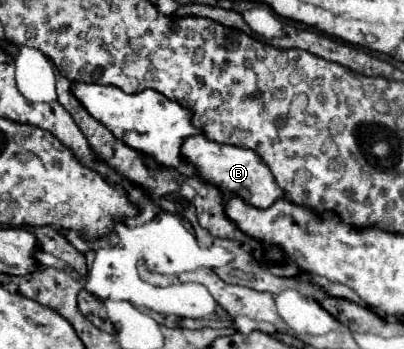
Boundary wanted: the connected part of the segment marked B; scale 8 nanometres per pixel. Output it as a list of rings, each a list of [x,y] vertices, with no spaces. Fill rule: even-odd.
[[[191,135],[181,145],[181,157],[185,159],[185,163],[197,169],[197,175],[201,177],[201,181],[219,187],[227,195],[237,195],[247,205],[253,205],[257,209],[267,209],[279,197],[285,195],[283,189],[275,185],[275,179],[271,171],[267,169],[267,165],[263,165],[263,161],[259,161],[259,155],[251,153],[251,149],[243,149],[235,145],[221,145],[221,143],[209,141],[203,135]]]

